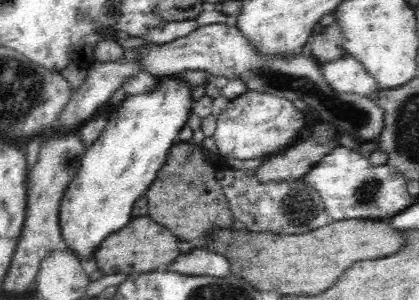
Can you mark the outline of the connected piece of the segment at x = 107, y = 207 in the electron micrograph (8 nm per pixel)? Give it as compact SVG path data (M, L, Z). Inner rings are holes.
M169 74L158 76L160 87L154 93L128 97L112 111L104 131L85 149L84 155L81 156L80 169L64 192L59 211L63 242L88 261L93 259L93 253L108 235L130 223L134 204L145 195L150 184L156 179L170 148L178 142L178 133L187 124L190 105L194 105L190 99L190 89Z

